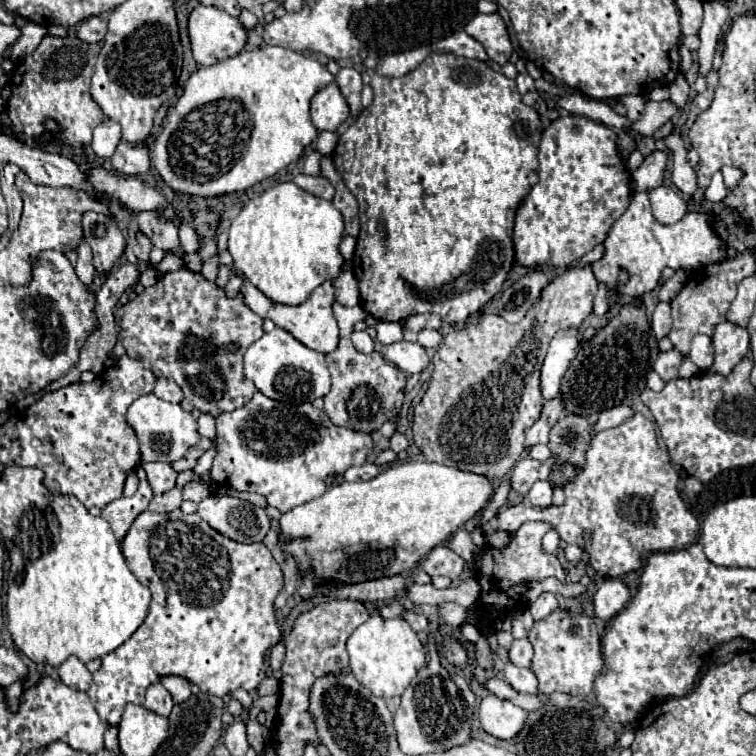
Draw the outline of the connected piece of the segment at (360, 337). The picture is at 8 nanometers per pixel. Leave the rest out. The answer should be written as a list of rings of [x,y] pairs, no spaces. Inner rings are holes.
[[[353,331],[351,333],[351,341],[353,341],[353,345],[355,345],[355,349],[357,351],[361,351],[361,353],[371,353],[373,349],[375,349],[375,343],[373,343],[373,339],[365,333],[365,331]]]

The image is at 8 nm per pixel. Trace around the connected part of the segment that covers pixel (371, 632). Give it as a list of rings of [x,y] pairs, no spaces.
[[[371,615],[359,625],[347,639],[347,651],[351,657],[351,671],[363,687],[373,691],[377,697],[397,697],[409,687],[417,671],[425,667],[425,649],[405,619],[385,619]]]

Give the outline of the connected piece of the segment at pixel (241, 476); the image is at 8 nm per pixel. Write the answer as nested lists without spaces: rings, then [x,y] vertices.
[[[255,393],[253,399],[231,411],[221,413],[217,417],[217,455],[213,459],[211,477],[215,483],[227,485],[237,491],[259,493],[267,499],[271,507],[277,507],[281,513],[303,505],[327,489],[327,477],[345,473],[353,465],[363,465],[367,457],[375,451],[373,437],[363,431],[355,431],[349,427],[337,427],[327,419],[325,411],[315,409],[311,403],[301,403],[297,407],[285,407],[279,401],[265,397],[263,393]]]

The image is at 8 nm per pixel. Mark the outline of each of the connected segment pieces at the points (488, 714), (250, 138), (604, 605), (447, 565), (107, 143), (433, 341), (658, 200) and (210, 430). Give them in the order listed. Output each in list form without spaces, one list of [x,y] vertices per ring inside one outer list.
[[[487,695],[479,707],[479,721],[483,729],[497,739],[513,739],[523,729],[527,711],[503,701],[495,695]]]
[[[269,45],[255,51],[241,51],[237,57],[211,67],[199,67],[191,73],[183,95],[169,111],[167,123],[155,139],[153,165],[173,191],[201,197],[243,191],[273,177],[277,171],[297,161],[303,149],[317,137],[317,129],[309,115],[309,103],[317,91],[333,81],[335,75],[319,61],[291,49]]]
[[[605,579],[593,597],[595,617],[605,619],[605,621],[613,619],[629,601],[629,597],[631,595],[629,595],[627,585],[623,585],[619,579]]]
[[[437,545],[435,549],[431,549],[431,553],[419,563],[419,569],[425,571],[427,575],[431,575],[431,577],[445,575],[453,581],[461,575],[463,567],[465,567],[463,559],[445,545]]]
[[[105,119],[93,131],[91,149],[95,151],[97,157],[107,159],[107,157],[111,157],[115,153],[115,147],[119,145],[119,141],[121,141],[121,125],[111,121],[111,119]]]
[[[423,329],[421,333],[419,333],[419,345],[421,347],[425,347],[425,349],[435,349],[439,343],[441,343],[441,335],[439,335],[439,331],[435,331],[435,329]]]
[[[657,187],[649,193],[653,215],[657,221],[671,225],[687,213],[687,201],[673,187]]]
[[[201,413],[201,417],[197,419],[199,423],[199,435],[201,437],[209,437],[209,439],[215,439],[215,419],[207,413]]]

